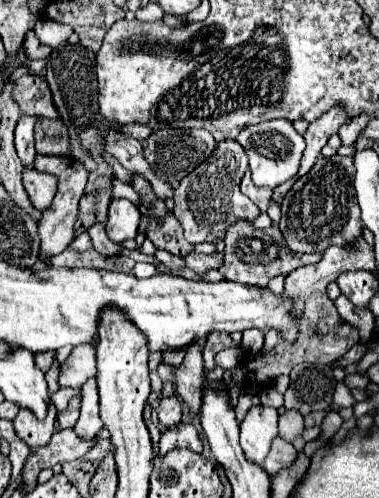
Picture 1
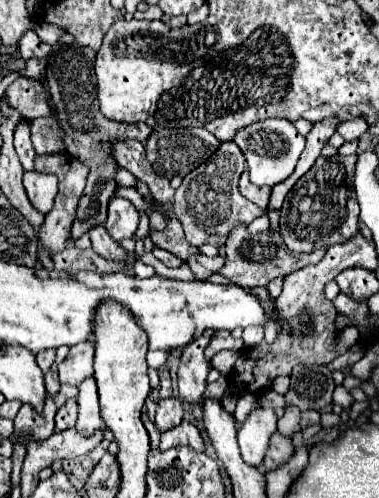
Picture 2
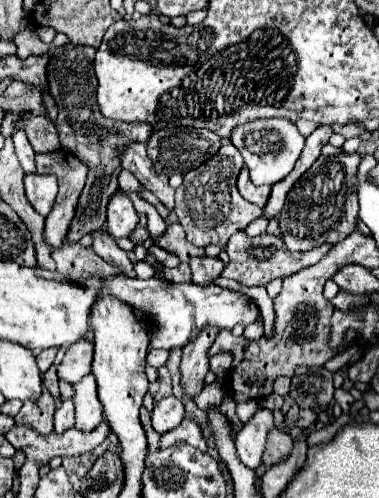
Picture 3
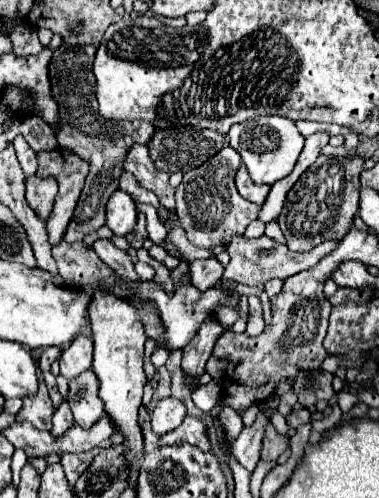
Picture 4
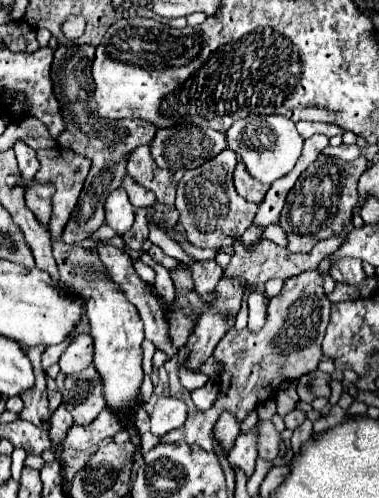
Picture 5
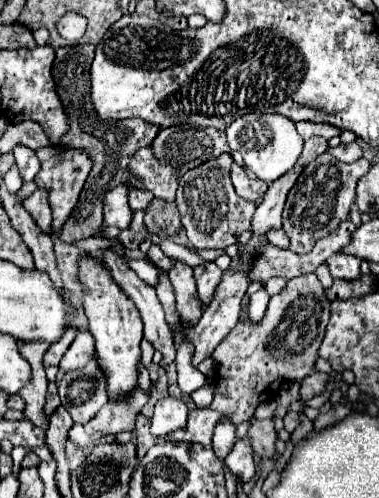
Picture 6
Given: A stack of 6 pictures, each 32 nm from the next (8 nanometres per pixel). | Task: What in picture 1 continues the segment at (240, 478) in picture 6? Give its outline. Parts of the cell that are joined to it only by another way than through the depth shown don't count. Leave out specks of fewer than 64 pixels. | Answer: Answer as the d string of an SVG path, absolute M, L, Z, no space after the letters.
M254 406L240 424L240 446L252 464L264 462L272 440L278 436L278 412L274 408Z

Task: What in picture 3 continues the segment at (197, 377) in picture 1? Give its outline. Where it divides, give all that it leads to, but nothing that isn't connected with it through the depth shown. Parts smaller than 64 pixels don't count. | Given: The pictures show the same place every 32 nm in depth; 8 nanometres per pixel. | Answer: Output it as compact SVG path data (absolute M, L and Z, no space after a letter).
M204 328L196 340L188 342L188 346L182 348L182 388L190 396L198 394L204 386L204 376L208 374L208 350L218 332L220 328Z

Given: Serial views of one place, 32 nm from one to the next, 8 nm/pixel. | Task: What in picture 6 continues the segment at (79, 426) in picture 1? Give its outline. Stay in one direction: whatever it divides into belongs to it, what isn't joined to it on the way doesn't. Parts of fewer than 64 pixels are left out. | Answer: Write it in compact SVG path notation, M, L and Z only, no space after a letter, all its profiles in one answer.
M92 358L84 368L66 372L58 382L60 404L70 412L74 424L84 424L108 402L104 372Z

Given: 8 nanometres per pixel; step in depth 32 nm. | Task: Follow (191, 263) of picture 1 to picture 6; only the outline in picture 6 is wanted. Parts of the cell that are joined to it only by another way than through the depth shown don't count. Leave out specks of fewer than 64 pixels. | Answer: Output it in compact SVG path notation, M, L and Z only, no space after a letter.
M208 262L204 266L194 268L194 278L196 278L196 284L198 284L200 302L204 306L208 306L210 300L212 300L212 296L214 296L216 284L222 280L222 270L214 262Z

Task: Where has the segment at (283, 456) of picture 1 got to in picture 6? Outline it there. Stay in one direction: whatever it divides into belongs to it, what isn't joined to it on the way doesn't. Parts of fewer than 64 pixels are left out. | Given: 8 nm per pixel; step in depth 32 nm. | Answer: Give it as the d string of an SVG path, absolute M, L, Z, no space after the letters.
M252 420L250 428L248 428L248 438L252 444L252 450L260 456L260 458L274 458L274 442L276 442L276 430L274 430L274 422L272 420Z

